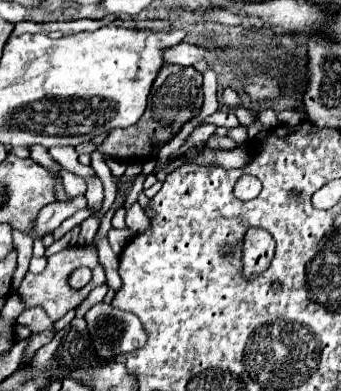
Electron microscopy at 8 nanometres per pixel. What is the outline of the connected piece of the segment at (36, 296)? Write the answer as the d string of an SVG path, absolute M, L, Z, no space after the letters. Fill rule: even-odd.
M83 246L83 248L77 248L77 250L67 248L67 250L59 252L59 254L49 256L47 258L47 268L41 274L31 274L31 272L25 274L25 278L21 282L21 288L19 288L19 294L21 294L21 298L23 298L23 302L25 302L27 308L31 308L31 306L43 306L45 312L49 314L49 318L55 322L61 316L65 316L69 310L77 308L87 298L87 294L93 288L101 286L101 284L105 284L105 272L103 272L103 268L101 268L101 264L97 260L97 252L93 248L89 248L89 246ZM79 266L89 266L93 270L93 278L91 278L91 282L83 290L73 290L67 280L69 280L69 274L75 268L79 268Z

